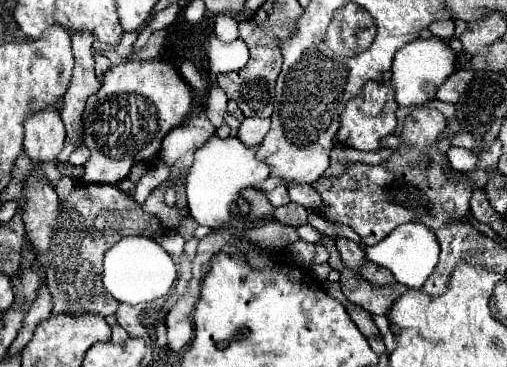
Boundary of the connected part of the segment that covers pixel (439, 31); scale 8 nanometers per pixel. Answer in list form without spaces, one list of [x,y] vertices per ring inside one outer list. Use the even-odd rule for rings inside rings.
[[[448,19],[448,21],[436,21],[428,27],[432,31],[432,35],[440,37],[440,39],[450,39],[454,35],[454,21]]]

